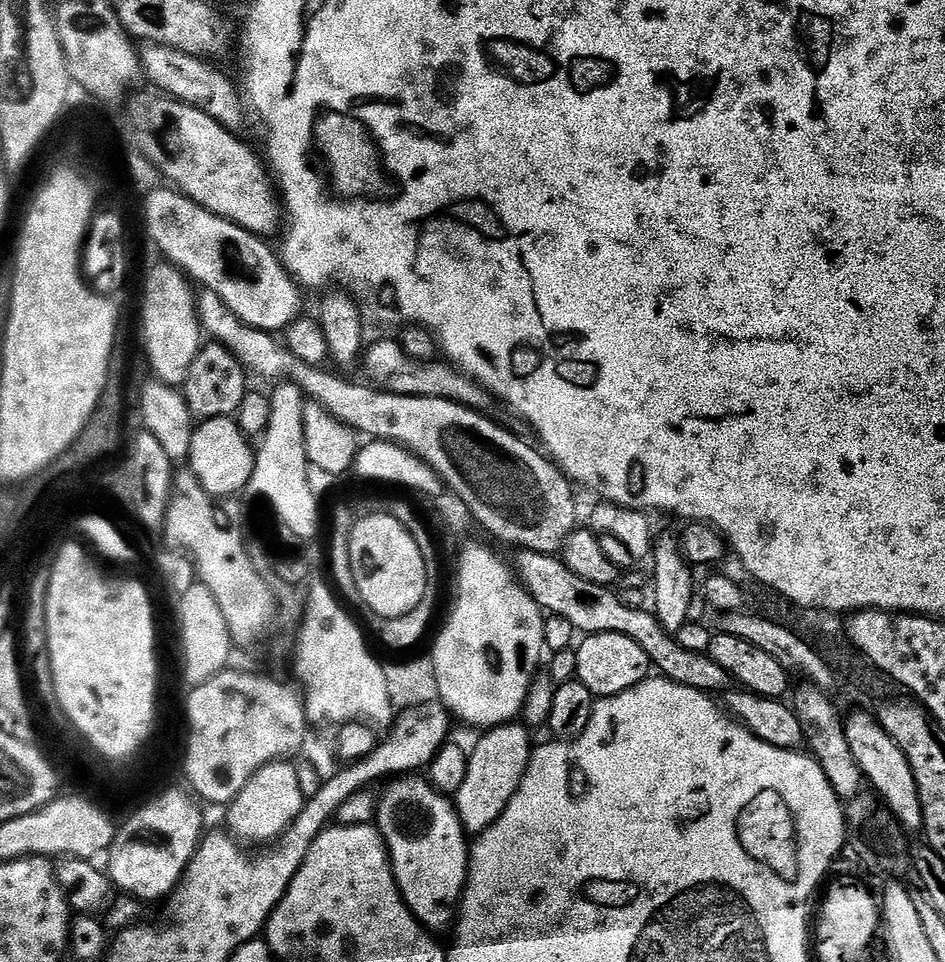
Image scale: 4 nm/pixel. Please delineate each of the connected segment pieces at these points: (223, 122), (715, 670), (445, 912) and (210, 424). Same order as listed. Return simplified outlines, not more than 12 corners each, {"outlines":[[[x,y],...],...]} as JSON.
{"outlines":[[[149,44],[157,93],[239,129],[242,96],[215,63]],[[517,551],[514,575],[580,634],[626,634],[663,679],[709,694],[732,677],[651,612],[579,580],[555,555]],[[396,778],[374,827],[429,933],[451,929],[469,837],[427,779]],[[231,416],[193,431],[186,464],[205,494],[249,487],[253,445]]]}

